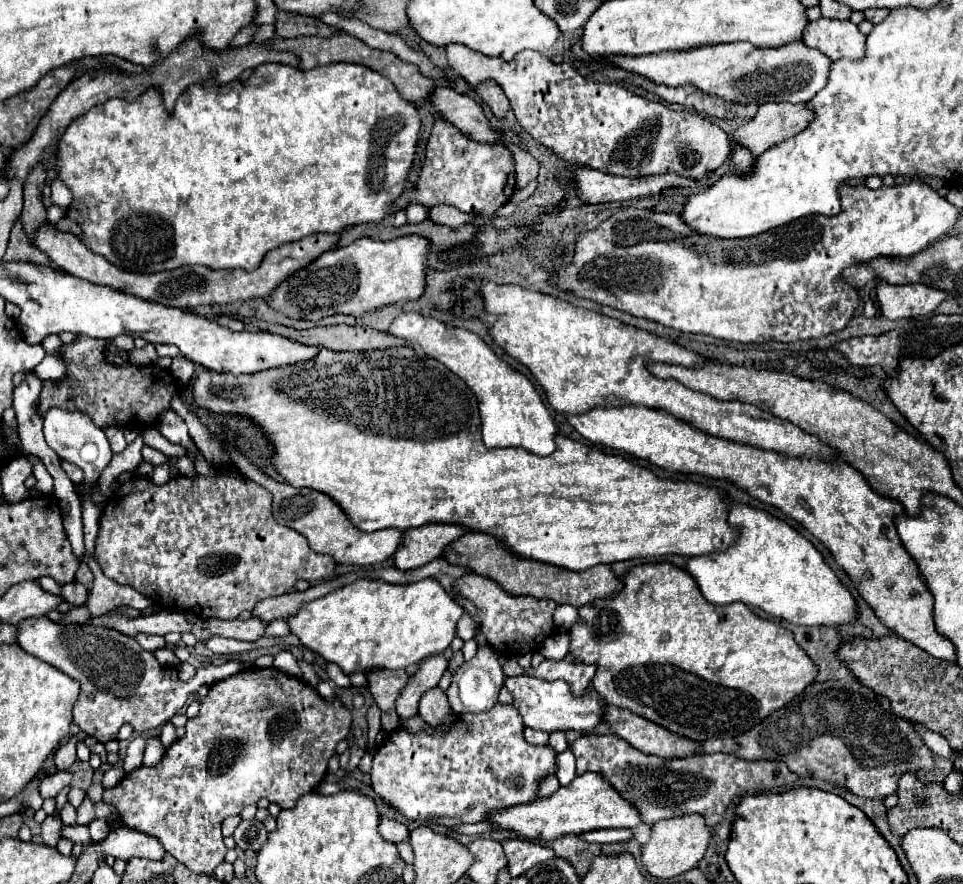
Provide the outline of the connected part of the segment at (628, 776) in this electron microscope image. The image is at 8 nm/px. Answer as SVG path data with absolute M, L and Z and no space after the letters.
M581 734L571 744L571 752L575 754L575 760L577 760L577 770L575 770L577 776L585 774L587 770L601 774L631 806L637 808L641 820L649 826L653 826L659 820L685 816L685 814L701 814L707 826L715 826L717 822L723 820L723 814L727 812L727 808L735 804L741 796L755 794L755 792L771 792L775 786L787 786L793 780L797 780L797 776L793 776L787 764L783 762L769 762L769 760L749 762L749 760L741 760L729 754L699 754L699 756L689 756L689 758L667 760L661 756L643 754L615 734L605 734L605 736Z

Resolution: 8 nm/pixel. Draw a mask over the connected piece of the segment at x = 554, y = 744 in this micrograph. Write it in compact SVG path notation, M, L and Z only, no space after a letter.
M551 732L549 734L549 742L547 742L555 752L563 752L569 748L567 740L565 740L565 732Z

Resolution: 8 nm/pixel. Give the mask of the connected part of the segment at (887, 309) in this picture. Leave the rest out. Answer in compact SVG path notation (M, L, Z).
M881 282L877 286L877 300L881 306L881 314L889 320L931 314L945 298L947 292L929 288L925 284L897 286Z

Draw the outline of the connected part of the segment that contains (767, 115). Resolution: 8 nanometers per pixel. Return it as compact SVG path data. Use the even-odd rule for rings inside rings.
M761 104L755 118L737 126L731 134L731 146L747 148L753 156L761 156L765 150L779 142L799 134L813 118L805 112L803 104Z

